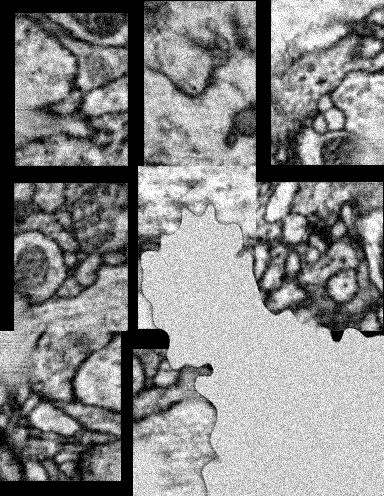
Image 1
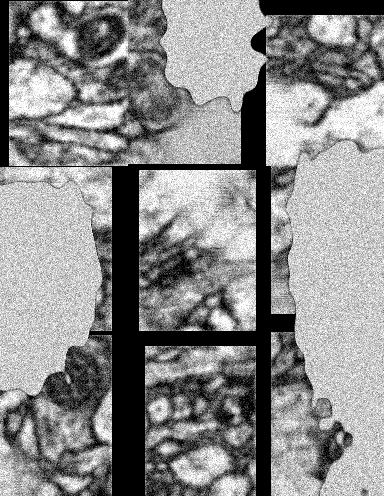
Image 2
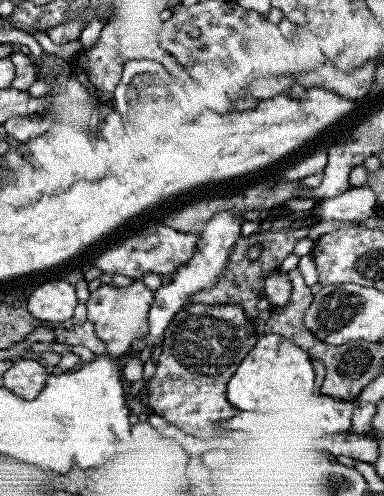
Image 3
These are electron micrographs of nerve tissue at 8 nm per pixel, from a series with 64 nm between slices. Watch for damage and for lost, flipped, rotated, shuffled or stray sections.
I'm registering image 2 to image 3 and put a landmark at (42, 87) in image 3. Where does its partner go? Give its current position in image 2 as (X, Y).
(197, 417)

